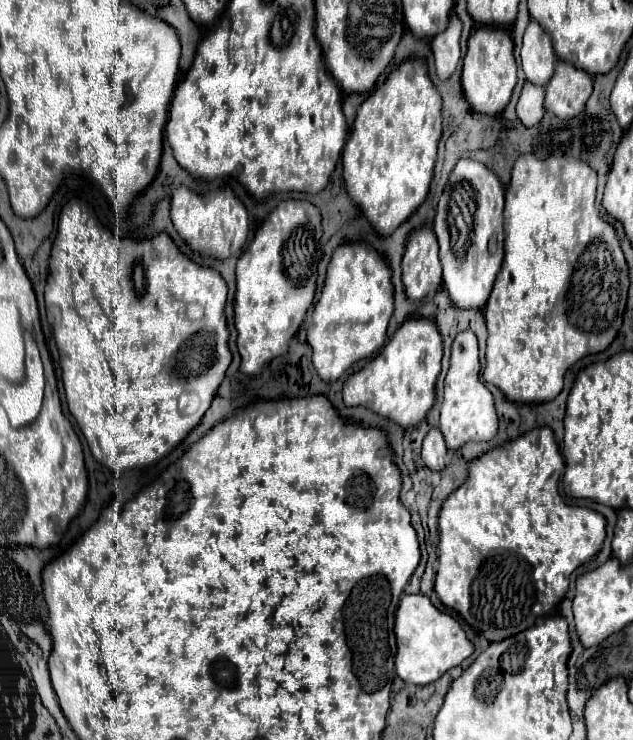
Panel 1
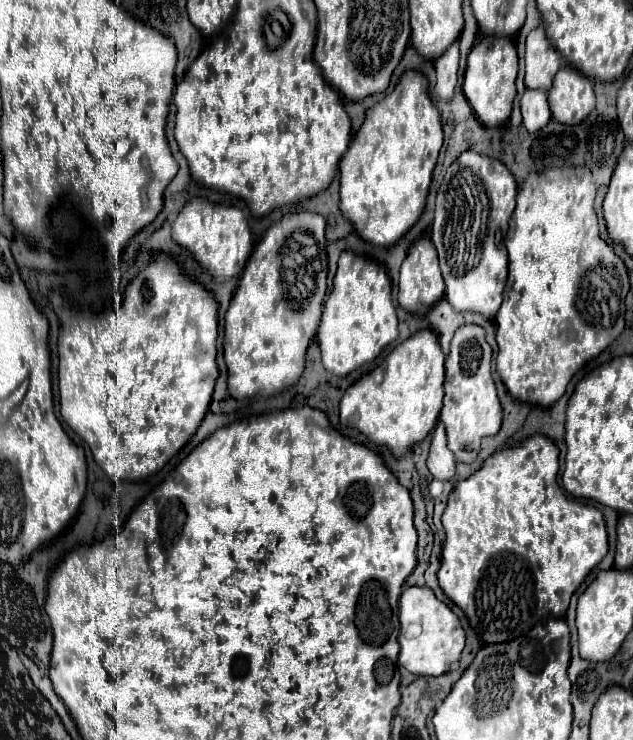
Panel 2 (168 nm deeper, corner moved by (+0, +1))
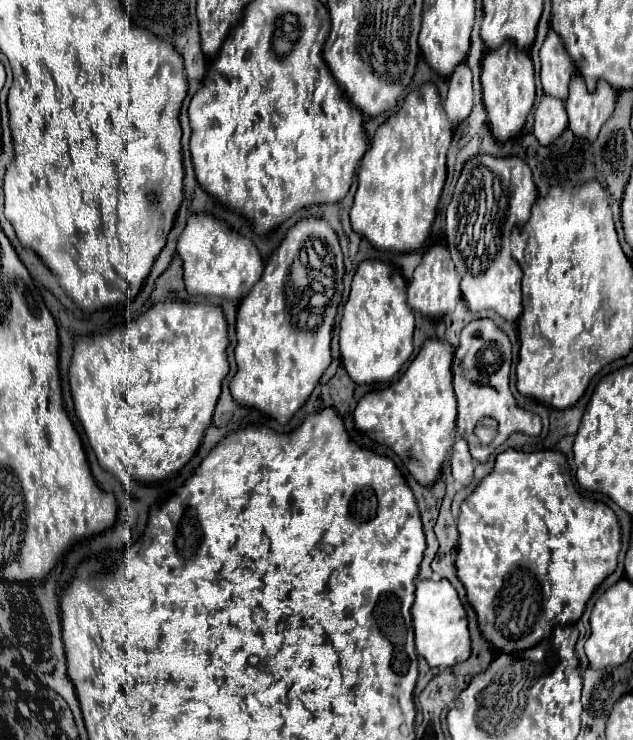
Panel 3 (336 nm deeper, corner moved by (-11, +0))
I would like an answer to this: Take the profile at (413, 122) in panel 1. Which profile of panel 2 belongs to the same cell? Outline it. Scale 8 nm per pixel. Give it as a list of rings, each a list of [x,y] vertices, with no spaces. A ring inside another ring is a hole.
[[[405,70],[393,92],[365,112],[365,120],[339,164],[341,212],[353,222],[357,234],[375,246],[395,244],[421,216],[429,194],[431,172],[443,146],[443,128],[437,106],[429,96],[427,78],[419,70]]]

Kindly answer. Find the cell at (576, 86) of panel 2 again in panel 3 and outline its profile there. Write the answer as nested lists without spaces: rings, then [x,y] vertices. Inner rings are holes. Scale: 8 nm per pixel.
[[[576,75],[570,85],[570,95],[566,99],[566,111],[570,119],[570,131],[592,143],[600,127],[612,117],[616,105],[616,89],[606,81],[598,81],[594,91],[586,89],[584,77]]]

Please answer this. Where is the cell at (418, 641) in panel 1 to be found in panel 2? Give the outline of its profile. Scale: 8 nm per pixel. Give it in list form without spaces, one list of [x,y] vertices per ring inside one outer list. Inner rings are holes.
[[[427,586],[405,588],[399,598],[399,664],[417,676],[441,676],[461,656],[465,648],[465,632],[451,608],[435,598]]]

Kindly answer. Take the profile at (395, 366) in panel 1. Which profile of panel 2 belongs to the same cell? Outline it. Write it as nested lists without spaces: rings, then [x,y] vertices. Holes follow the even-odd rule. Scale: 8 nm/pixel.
[[[417,330],[413,336],[397,344],[383,360],[383,364],[361,376],[345,390],[345,396],[341,400],[341,424],[361,430],[377,444],[389,446],[395,456],[411,452],[413,444],[421,442],[435,428],[435,422],[439,418],[443,402],[443,364],[445,354],[439,346],[439,336],[433,330]]]

